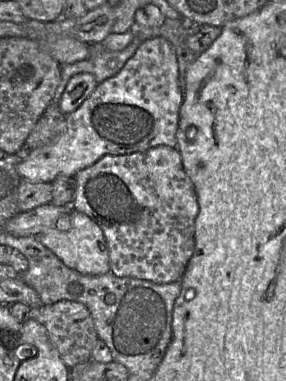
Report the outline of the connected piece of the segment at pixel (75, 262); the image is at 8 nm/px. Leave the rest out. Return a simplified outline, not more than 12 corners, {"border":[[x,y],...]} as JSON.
{"border":[[74,210],[38,240],[83,275],[110,271],[101,228]]}

